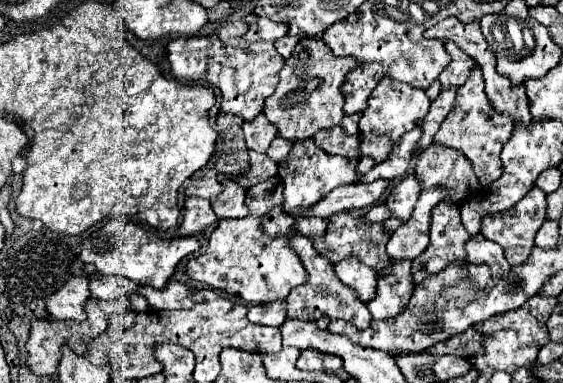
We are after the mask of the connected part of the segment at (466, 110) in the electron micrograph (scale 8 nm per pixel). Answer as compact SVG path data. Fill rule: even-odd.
M475 67L471 77L457 89L455 107L451 109L451 113L443 121L441 129L437 131L435 143L459 149L471 161L479 183L483 187L489 187L493 181L497 181L503 175L503 163L501 163L499 153L501 153L503 145L509 141L511 131L513 131L511 117L499 115L491 107L491 101L487 99L485 87L483 87L483 73L479 71L479 67Z

